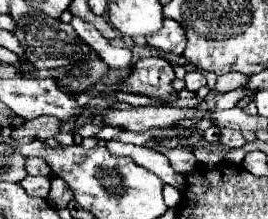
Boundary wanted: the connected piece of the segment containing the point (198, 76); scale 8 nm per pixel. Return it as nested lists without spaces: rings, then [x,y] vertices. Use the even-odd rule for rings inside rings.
[[[193,70],[193,72],[187,72],[187,76],[185,76],[185,84],[187,84],[187,90],[197,92],[201,86],[207,84],[207,80],[205,80],[205,76],[203,76],[201,70]]]

